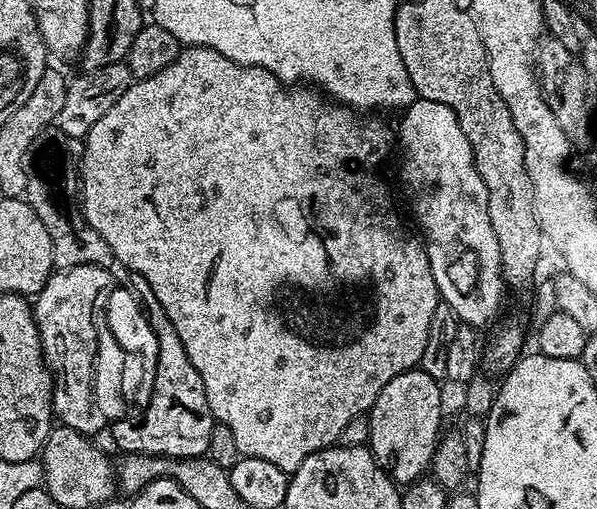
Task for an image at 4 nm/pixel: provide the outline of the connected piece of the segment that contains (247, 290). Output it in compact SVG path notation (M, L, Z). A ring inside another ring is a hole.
M185 46L175 58L175 62L171 62L171 66L159 70L159 74L151 78L129 85L129 89L118 98L115 106L111 106L111 110L107 110L107 114L103 114L103 118L99 118L99 122L95 122L95 126L91 126L91 130L84 136L79 157L79 207L85 213L85 220L90 228L96 230L99 238L103 238L107 246L111 246L111 254L118 265L122 264L123 267L130 268L135 275L142 276L149 283L149 288L153 291L152 299L159 306L163 306L165 316L171 318L171 326L175 326L175 334L179 334L183 342L183 350L187 350L187 358L191 358L191 366L195 366L195 370L199 370L199 378L203 378L203 390L207 390L207 406L211 406L214 421L231 430L231 435L235 437L235 446L239 446L242 456L263 458L263 462L271 462L274 466L279 466L279 470L290 474L299 470L299 466L303 466L303 462L307 462L311 454L334 447L341 439L343 426L347 426L351 418L366 415L372 408L375 398L379 398L379 390L383 390L383 386L387 386L387 382L391 382L395 374L403 374L420 365L423 346L427 346L427 330L431 327L431 314L435 314L435 310L439 307L435 278L431 274L431 262L425 253L424 243L405 229L405 224L401 221L396 206L393 205L393 196L389 193L388 186L377 184L381 180L377 167L384 162L385 155L389 152L389 144L391 148L391 128L381 120L360 120L357 116L360 115L354 109L330 102L310 87L286 87L277 76L267 70L236 64L231 62L231 58L223 58L223 54L210 48Z

